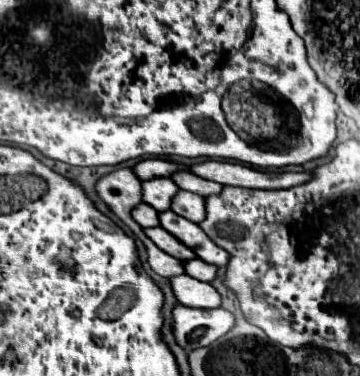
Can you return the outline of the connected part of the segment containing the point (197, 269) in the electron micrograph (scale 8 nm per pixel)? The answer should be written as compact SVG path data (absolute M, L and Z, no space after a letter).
M195 258L195 260L185 262L185 274L193 276L197 280L203 280L203 282L211 282L217 276L217 266L211 266L211 264L203 262L201 258Z

